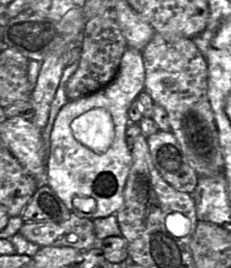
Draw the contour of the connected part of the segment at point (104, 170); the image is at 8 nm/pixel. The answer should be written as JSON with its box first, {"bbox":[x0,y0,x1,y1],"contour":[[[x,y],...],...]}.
{"bbox":[47,47,144,220],"contour":[[[127,47],[118,72],[105,87],[74,100],[59,110],[50,133],[47,185],[71,213],[91,220],[116,214],[123,204],[123,190],[132,165],[126,144],[128,108],[144,90],[141,51]]]}

